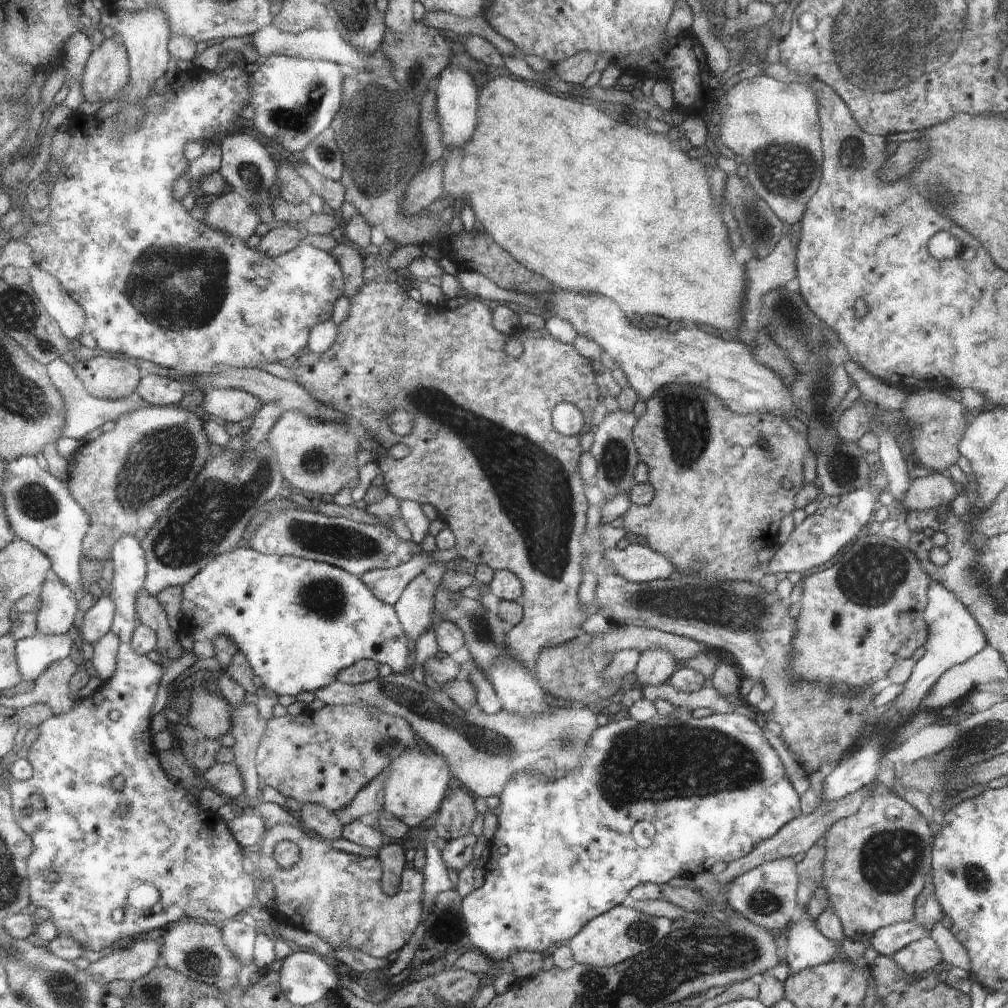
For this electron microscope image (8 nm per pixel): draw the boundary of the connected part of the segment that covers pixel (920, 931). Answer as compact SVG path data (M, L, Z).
M899 922L879 928L868 938L869 944L879 954L891 957L911 942L928 934L917 922Z

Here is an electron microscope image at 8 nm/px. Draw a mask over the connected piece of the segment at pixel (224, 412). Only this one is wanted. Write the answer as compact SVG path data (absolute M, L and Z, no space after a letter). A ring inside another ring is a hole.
M221 388L206 393L206 410L218 418L241 422L247 415L257 412L261 401L251 394L235 388Z

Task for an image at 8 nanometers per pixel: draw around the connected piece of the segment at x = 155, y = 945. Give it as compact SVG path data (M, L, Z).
M138 939L135 943L115 949L111 955L90 963L88 972L108 983L116 979L125 979L133 983L159 966L161 950L160 941Z

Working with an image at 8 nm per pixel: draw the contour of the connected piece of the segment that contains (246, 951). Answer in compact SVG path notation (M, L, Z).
M242 918L234 919L234 922L225 924L222 927L226 946L230 952L234 952L234 958L244 965L248 965L253 960L253 950L255 947L255 936L257 932L250 925L246 925Z

